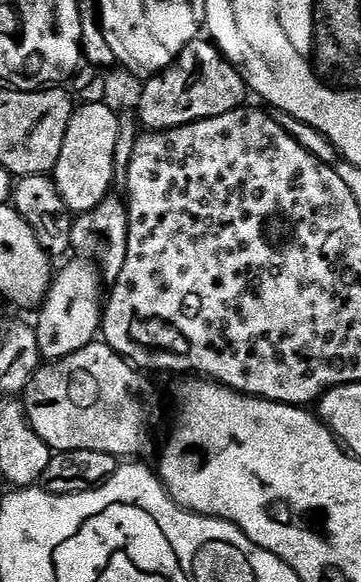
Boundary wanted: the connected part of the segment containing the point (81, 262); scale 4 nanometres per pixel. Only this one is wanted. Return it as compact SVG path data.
M72 258L67 261L68 265L64 269L55 273L52 287L48 289L48 294L44 298L44 303L39 309L40 321L34 324L37 334L38 350L45 361L51 362L61 360L78 350L82 350L86 345L93 343L97 339L102 328L102 292L100 296L100 286L102 287L102 277L95 263L90 259Z

